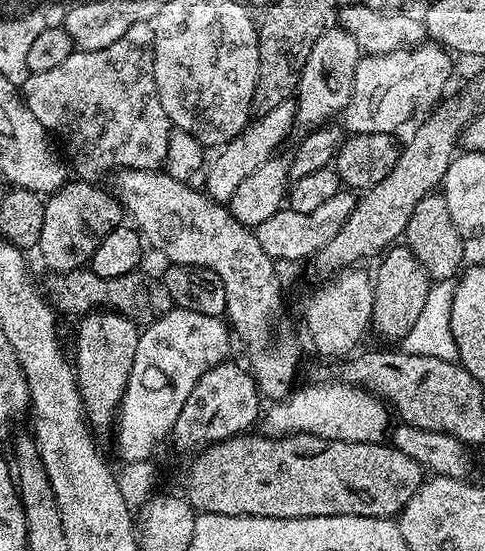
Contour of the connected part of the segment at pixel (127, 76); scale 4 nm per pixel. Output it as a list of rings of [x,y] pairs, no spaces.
[[[151,22],[133,24],[121,40],[109,44],[109,48],[96,50],[72,49],[69,60],[49,68],[49,72],[28,73],[21,83],[23,103],[37,116],[45,128],[59,126],[59,138],[75,161],[80,179],[94,183],[102,174],[126,168],[129,170],[157,170],[167,161],[167,149],[173,129],[165,108],[161,108],[161,96],[157,96],[157,80],[153,76],[153,28]]]

